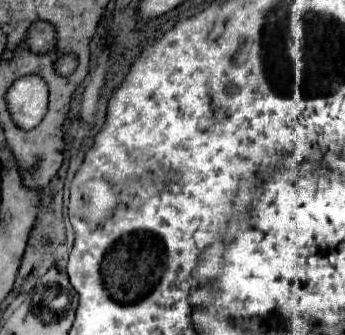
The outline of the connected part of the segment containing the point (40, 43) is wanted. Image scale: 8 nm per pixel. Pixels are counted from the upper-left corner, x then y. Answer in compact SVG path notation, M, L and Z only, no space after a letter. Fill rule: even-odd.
M34 21L26 33L24 45L30 53L56 53L54 27L46 21Z

